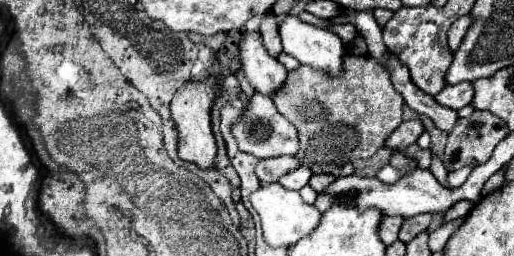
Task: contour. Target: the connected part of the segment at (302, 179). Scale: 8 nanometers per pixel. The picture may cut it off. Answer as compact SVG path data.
M304 166L304 168L298 168L298 170L294 170L294 172L286 174L286 176L282 176L278 182L280 182L284 188L290 188L290 190L300 190L302 186L306 186L306 184L308 184L310 176L312 176L312 172Z

